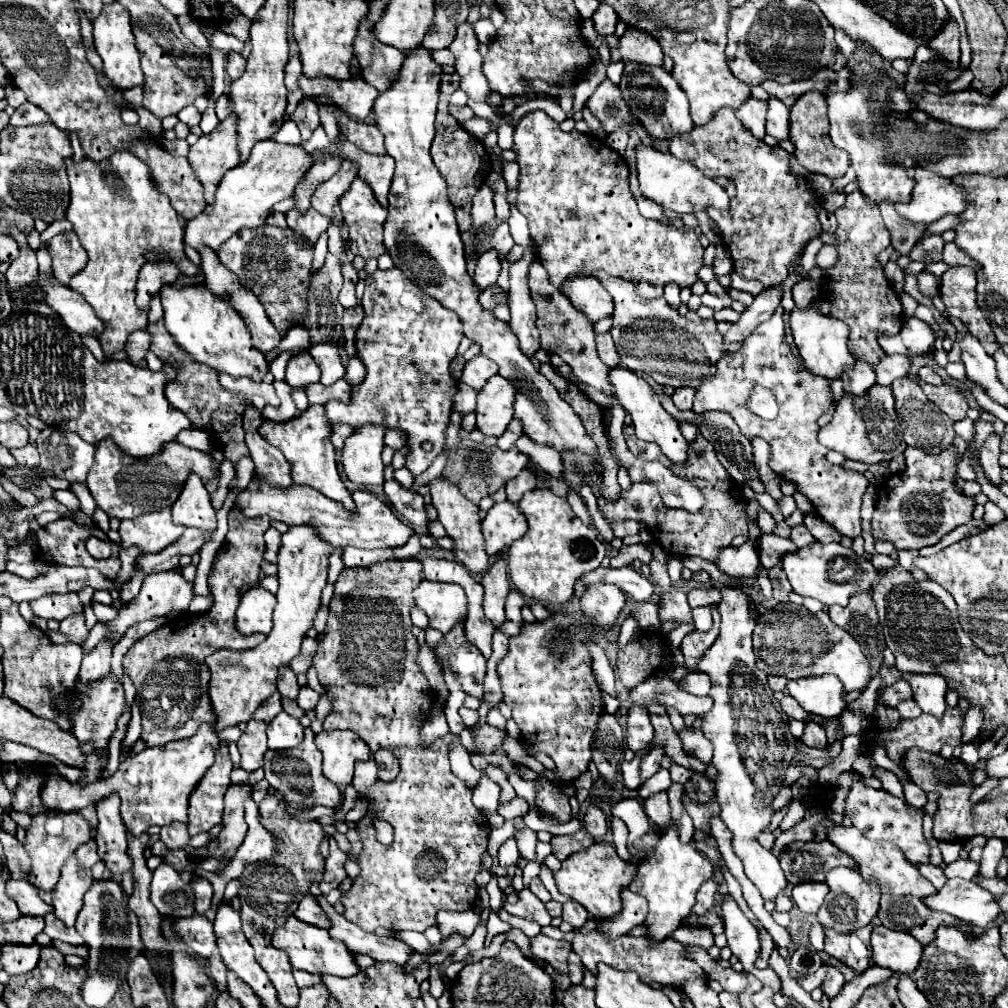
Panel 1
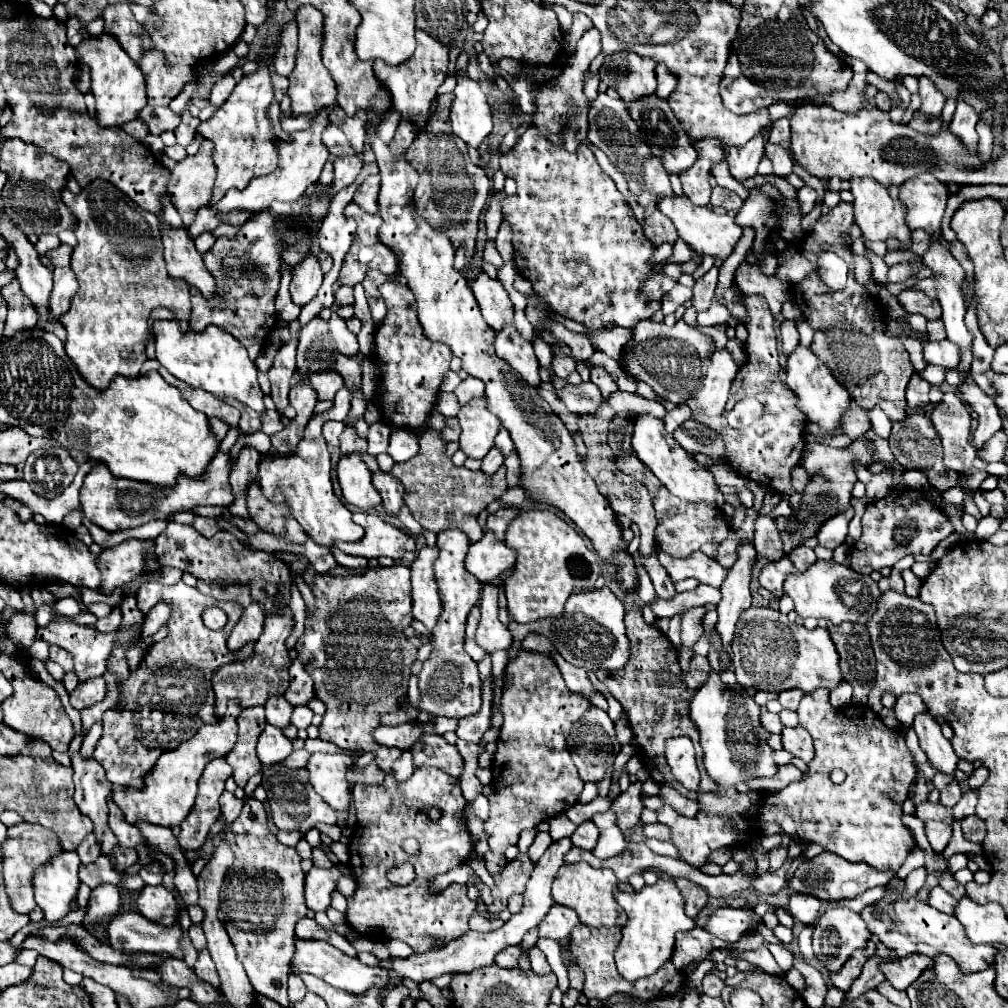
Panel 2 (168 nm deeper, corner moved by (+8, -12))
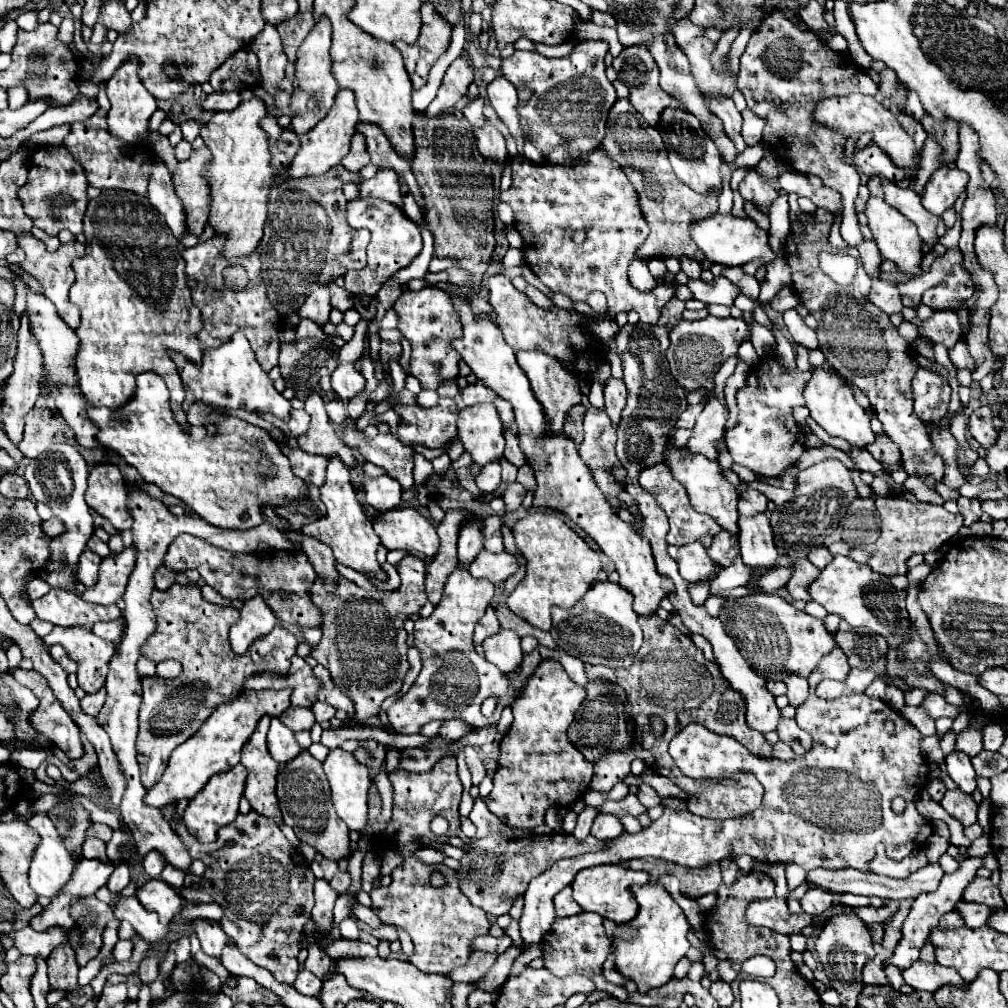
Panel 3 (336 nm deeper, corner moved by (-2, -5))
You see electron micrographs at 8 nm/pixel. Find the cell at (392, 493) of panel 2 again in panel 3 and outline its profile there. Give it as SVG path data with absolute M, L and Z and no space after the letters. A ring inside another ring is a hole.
M343 429L341 439L347 447L355 449L365 461L383 467L389 477L397 479L403 489L411 489L413 483L413 455L415 451L395 439L391 433L379 433L375 439L367 439L359 429Z

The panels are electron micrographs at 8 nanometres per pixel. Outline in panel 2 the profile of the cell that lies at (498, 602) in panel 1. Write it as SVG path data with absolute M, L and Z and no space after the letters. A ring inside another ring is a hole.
M483 584L481 602L479 602L481 622L477 626L475 640L487 654L493 654L499 648L511 646L511 632L497 618L497 614L499 614L497 594L499 594L497 584Z

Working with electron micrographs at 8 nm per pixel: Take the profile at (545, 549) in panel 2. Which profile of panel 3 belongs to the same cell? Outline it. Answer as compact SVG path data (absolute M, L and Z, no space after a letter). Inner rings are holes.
M535 511L513 527L515 545L527 561L527 575L507 597L507 607L541 631L551 629L551 607L571 609L591 587L601 571L601 557L557 513Z

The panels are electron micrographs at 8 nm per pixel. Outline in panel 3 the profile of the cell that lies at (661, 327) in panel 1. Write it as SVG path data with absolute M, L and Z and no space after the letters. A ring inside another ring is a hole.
M707 315L705 319L699 321L681 321L671 333L671 345L667 351L667 359L671 365L671 373L677 379L677 383L689 391L695 387L705 385L709 379L715 377L719 367L731 357L737 355L737 349L743 341L751 337L749 323L745 319L719 319L713 315Z

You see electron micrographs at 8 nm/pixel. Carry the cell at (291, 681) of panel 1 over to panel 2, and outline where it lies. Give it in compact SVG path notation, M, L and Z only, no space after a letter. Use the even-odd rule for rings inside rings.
M269 696L265 710L267 710L267 722L279 728L287 726L293 714L293 706L285 700L285 696Z

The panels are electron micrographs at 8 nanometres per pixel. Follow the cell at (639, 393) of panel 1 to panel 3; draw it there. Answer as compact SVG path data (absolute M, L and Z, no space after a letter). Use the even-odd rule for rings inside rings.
M667 447L667 457L665 457L665 465L671 469L673 477L685 487L691 505L699 511L699 513L707 513L711 515L727 533L737 535L739 527L737 527L737 499L739 493L737 489L721 475L721 467L715 461L707 461L707 457L689 457L683 459L681 449L675 447Z

